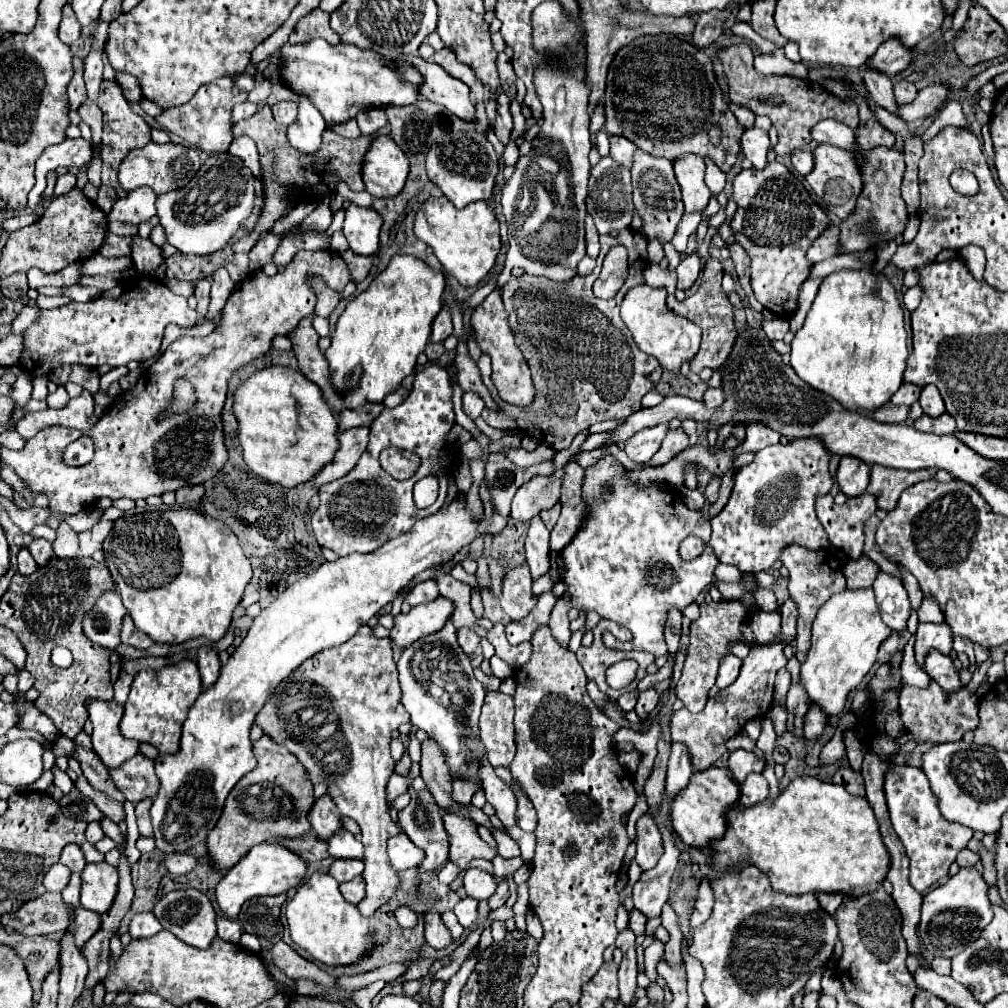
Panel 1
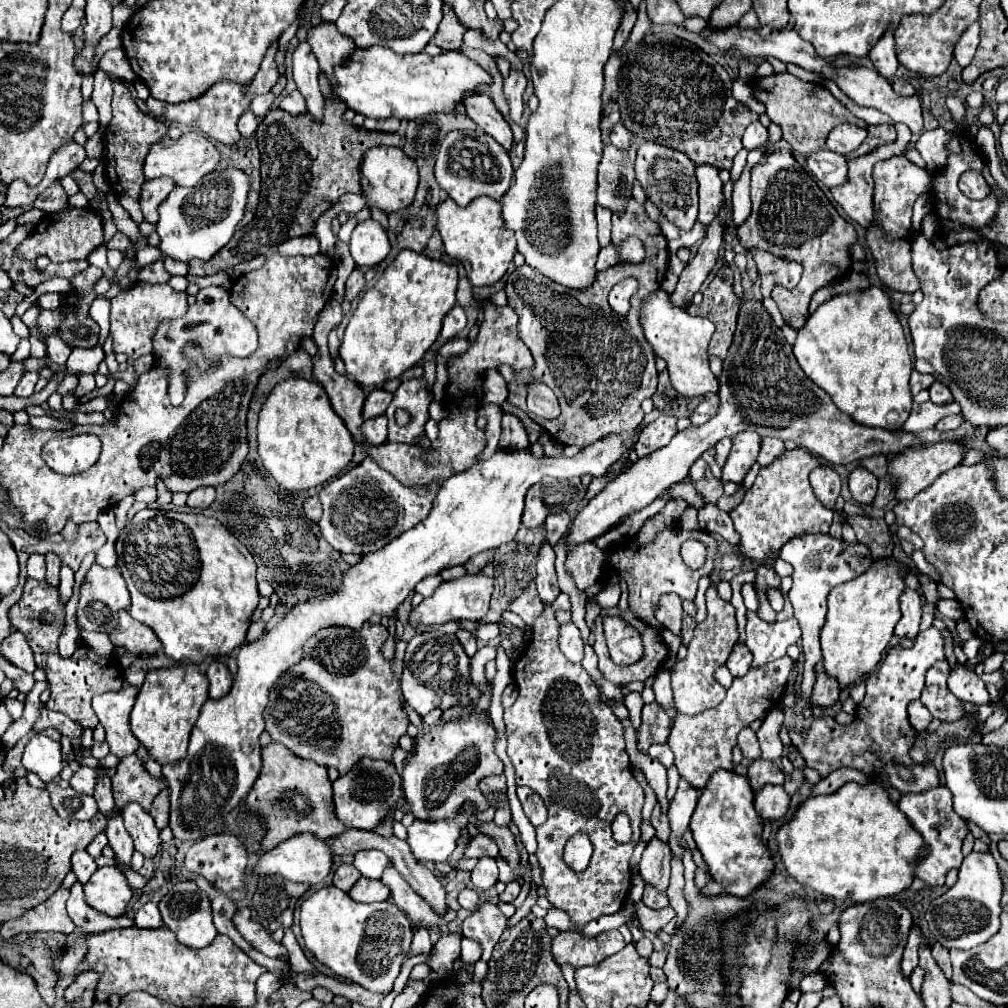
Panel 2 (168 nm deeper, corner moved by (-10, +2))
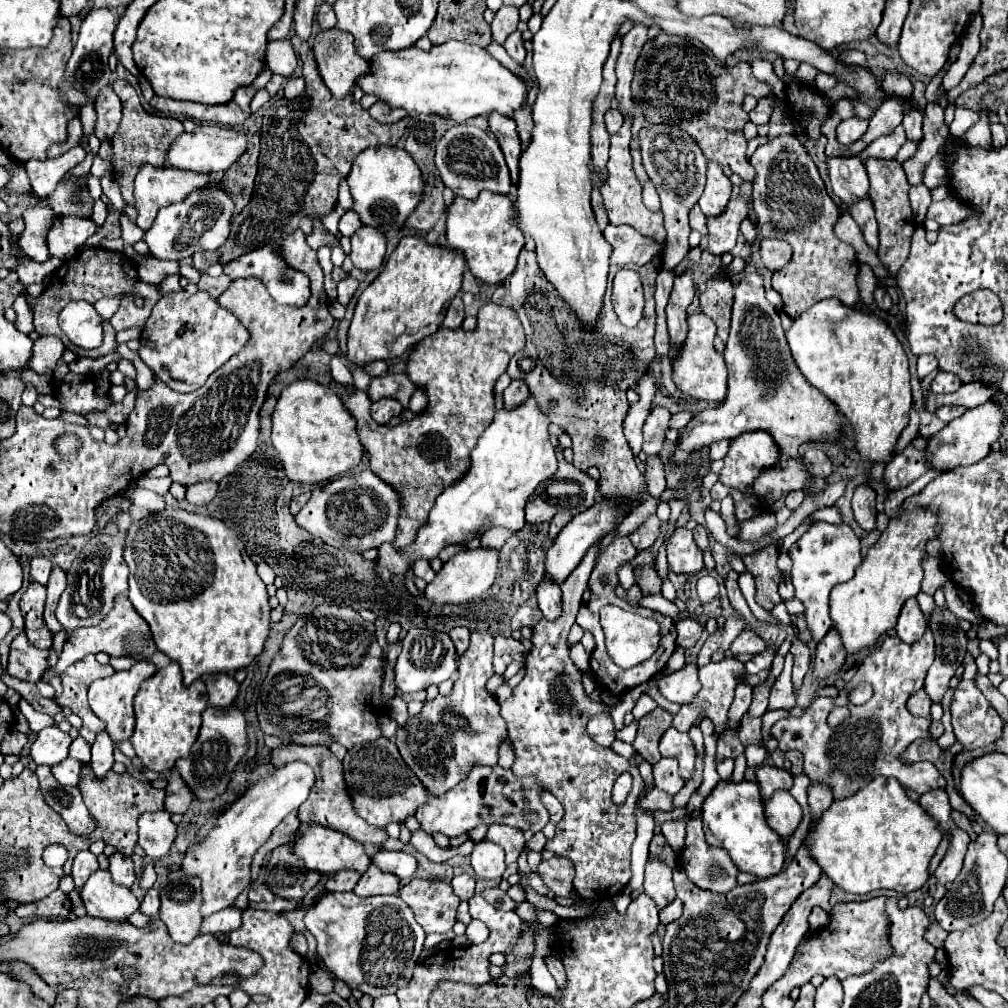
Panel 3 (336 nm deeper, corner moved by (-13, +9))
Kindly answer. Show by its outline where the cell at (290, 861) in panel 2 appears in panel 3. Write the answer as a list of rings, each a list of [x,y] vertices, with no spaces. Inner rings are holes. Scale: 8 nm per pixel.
[[[312,826],[304,832],[302,838],[298,838],[292,844],[292,852],[296,856],[300,856],[306,866],[310,870],[318,870],[320,874],[328,874],[328,872],[340,872],[340,870],[356,870],[358,874],[364,874],[370,866],[370,856],[366,854],[364,846],[356,840],[352,840],[350,836],[330,830],[326,826]]]

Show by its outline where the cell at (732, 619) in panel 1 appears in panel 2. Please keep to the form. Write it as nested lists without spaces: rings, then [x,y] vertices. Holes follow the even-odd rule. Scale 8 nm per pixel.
[[[711,585],[707,589],[707,617],[703,623],[699,623],[695,627],[695,635],[689,643],[687,649],[687,657],[685,661],[681,661],[675,671],[671,673],[671,685],[673,685],[673,699],[675,699],[675,707],[679,713],[685,715],[697,715],[705,709],[715,707],[717,703],[723,701],[727,689],[715,679],[715,671],[719,667],[725,665],[733,645],[737,643],[737,619],[735,619],[735,609],[731,603],[723,601],[715,589],[715,585]]]

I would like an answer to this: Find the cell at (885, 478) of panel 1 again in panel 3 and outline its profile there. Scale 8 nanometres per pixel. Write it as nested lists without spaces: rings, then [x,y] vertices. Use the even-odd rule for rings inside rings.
[[[988,400],[986,404],[982,404],[978,408],[966,410],[964,416],[960,416],[958,420],[952,420],[928,442],[926,454],[928,454],[930,468],[936,472],[946,472],[946,470],[952,470],[962,464],[976,464],[978,460],[982,460],[990,454],[990,448],[1000,438],[1004,424],[1006,424],[1006,416],[998,402]]]

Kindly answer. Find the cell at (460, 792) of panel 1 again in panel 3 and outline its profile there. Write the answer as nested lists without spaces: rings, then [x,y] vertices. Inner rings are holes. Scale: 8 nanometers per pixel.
[[[508,736],[504,738],[502,746],[500,746],[500,758],[498,758],[498,764],[502,768],[510,768],[514,762],[514,754],[512,754],[512,746],[508,746]]]

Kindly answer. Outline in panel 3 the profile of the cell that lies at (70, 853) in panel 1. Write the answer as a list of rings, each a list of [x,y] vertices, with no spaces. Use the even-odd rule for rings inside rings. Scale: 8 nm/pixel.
[[[88,850],[80,852],[80,854],[74,858],[74,866],[72,866],[72,878],[74,878],[76,888],[80,890],[80,888],[86,884],[86,880],[90,878],[90,874],[94,874],[96,870],[98,870],[98,860],[96,860],[96,856],[94,856],[92,852],[88,852]]]

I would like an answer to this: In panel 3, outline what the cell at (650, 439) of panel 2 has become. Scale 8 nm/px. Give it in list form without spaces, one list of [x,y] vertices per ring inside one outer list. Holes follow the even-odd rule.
[[[654,406],[646,424],[644,424],[644,454],[658,454],[666,442],[670,412],[662,406]]]

